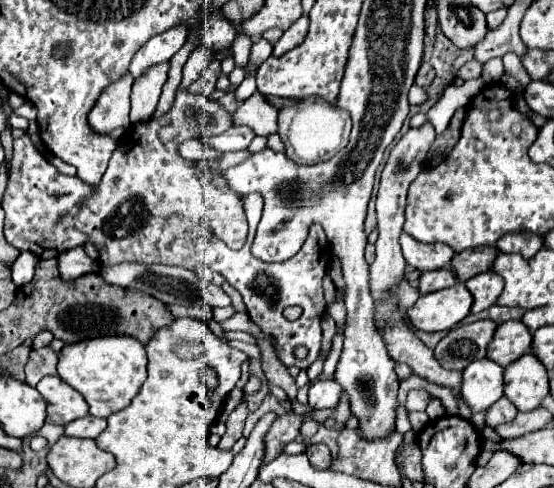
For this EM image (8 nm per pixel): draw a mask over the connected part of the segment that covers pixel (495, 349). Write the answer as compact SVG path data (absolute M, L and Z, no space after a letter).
M509 320L497 326L487 358L495 360L503 368L519 360L531 348L531 330L521 320Z

